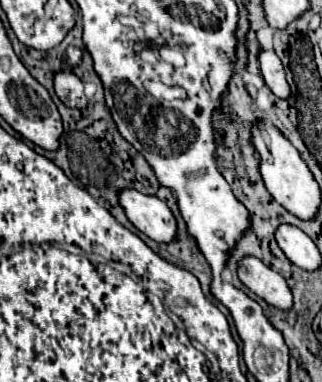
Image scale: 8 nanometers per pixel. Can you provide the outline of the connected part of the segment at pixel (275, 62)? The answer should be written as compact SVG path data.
M263 49L259 55L259 67L263 73L263 79L267 83L267 87L281 99L289 99L291 97L291 85L287 81L285 75L285 67L281 63L281 59L273 53Z

